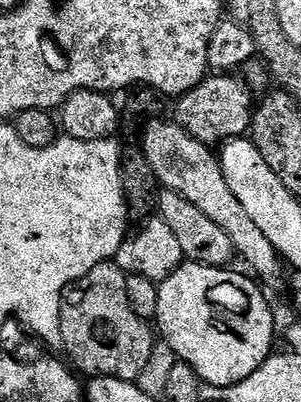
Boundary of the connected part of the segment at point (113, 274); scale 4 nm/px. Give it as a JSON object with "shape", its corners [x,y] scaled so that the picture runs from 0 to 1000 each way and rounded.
{"shape":[[[362,647],[306,664],[292,684],[243,699],[206,726],[206,858],[233,876],[229,896],[276,930],[299,928],[302,940],[369,938],[455,950],[465,923],[478,923],[505,886],[518,828],[502,801],[452,784],[439,766],[425,744],[422,687],[392,657]]]}

